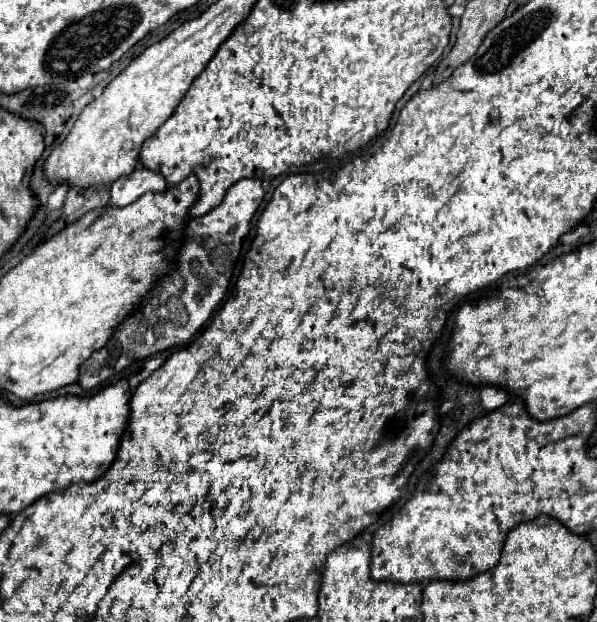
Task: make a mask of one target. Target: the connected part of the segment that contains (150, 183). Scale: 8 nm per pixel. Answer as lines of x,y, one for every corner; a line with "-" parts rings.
135,169
131,175
117,179
111,185
109,205
125,207
145,193
163,193
165,189
167,189
167,183
159,173
147,171
147,169

